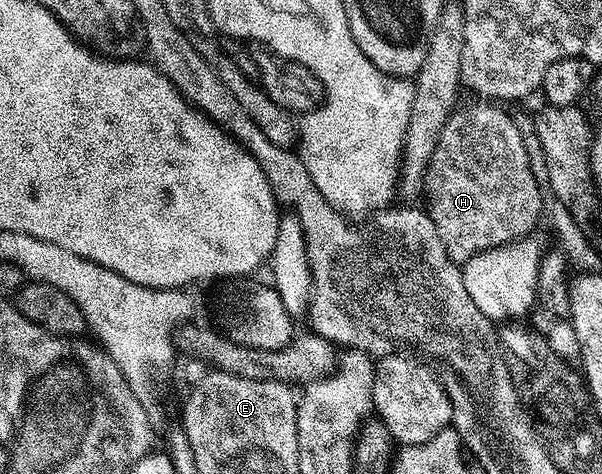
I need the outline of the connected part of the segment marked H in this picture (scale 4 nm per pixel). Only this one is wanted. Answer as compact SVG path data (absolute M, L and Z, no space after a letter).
M491 103L477 104L481 105L460 108L449 118L425 174L425 207L429 218L436 227L448 257L460 265L483 250L530 236L544 212L545 195L543 191L541 193L540 182L535 179L530 165L520 124L501 110L504 108L500 106Z

